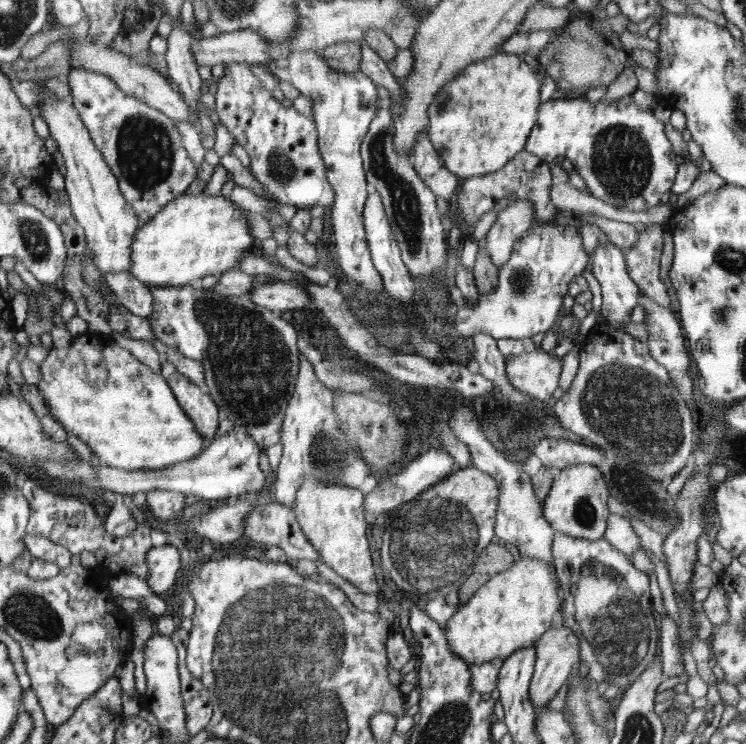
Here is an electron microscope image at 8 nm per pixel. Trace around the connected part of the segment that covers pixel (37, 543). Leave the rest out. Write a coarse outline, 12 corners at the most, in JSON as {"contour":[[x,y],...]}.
{"contour":[[25,533],[25,548],[33,558],[71,565],[71,552],[52,539]]}

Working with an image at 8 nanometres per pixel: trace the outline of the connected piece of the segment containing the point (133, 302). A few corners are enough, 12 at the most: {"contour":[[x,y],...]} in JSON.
{"contour":[[128,271],[104,276],[124,310],[146,319],[153,294]]}

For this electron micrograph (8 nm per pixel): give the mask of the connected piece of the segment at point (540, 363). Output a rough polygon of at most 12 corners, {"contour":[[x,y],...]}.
{"contour":[[542,348],[505,359],[516,390],[552,402],[563,362]]}

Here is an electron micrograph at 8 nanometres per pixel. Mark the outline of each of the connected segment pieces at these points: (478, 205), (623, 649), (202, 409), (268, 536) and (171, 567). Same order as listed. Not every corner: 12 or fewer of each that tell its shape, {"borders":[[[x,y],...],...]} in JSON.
{"borders":[[[522,151],[501,171],[462,181],[456,220],[474,228],[497,202],[530,202],[554,224],[550,163]],[[554,532],[563,626],[621,700],[662,652],[649,577]],[[162,362],[161,375],[208,446],[220,424],[209,393]],[[258,504],[244,535],[284,550],[286,559],[322,561],[290,506]],[[166,543],[145,556],[152,591],[159,595],[178,578],[180,552]]]}

